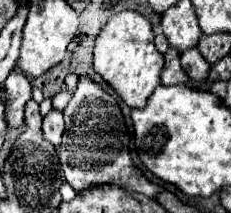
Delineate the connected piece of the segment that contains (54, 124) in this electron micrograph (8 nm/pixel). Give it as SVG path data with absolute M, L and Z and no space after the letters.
M50 111L44 121L42 121L42 131L46 141L50 141L54 147L58 147L62 143L62 135L64 135L64 119L60 111Z

